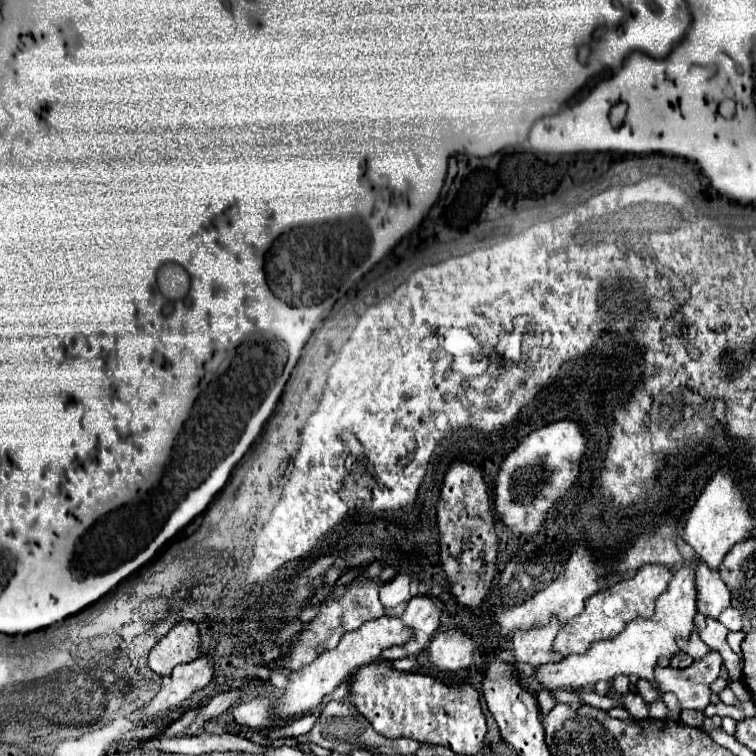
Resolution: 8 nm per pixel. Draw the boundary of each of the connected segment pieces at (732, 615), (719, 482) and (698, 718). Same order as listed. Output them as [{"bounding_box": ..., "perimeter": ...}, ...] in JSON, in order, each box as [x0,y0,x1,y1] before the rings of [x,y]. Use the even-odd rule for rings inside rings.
[{"bounding_box":[717,608,743,630],"perimeter":[[[727,608],[725,612],[721,612],[721,618],[717,618],[725,628],[729,630],[741,630],[743,622],[741,622],[741,614],[735,610],[735,608]]]},{"bounding_box":[683,468,755,568],"perimeter":[[[719,468],[711,478],[711,482],[705,486],[703,494],[699,496],[695,508],[691,510],[685,522],[683,538],[687,544],[691,544],[691,548],[697,552],[699,558],[703,558],[711,568],[717,568],[733,544],[749,538],[753,526],[755,524],[749,512],[749,504],[745,502],[741,490],[733,482],[731,472],[727,468]]]},{"bounding_box":[681,710,703,728],"perimeter":[[[681,710],[681,722],[685,722],[687,726],[697,726],[701,728],[703,726],[703,712],[701,710]]]}]

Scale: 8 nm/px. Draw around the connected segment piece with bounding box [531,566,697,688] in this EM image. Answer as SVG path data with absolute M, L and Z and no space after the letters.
M679 566L673 572L673 580L655 602L653 618L637 618L627 624L627 628L613 640L595 642L585 654L571 654L559 662L549 662L539 666L539 674L531 680L531 686L539 684L543 688L591 688L599 680L609 680L617 674L635 674L653 682L653 666L660 657L672 658L679 654L677 636L689 636L693 630L693 616L697 612L695 600L695 570L693 566Z

